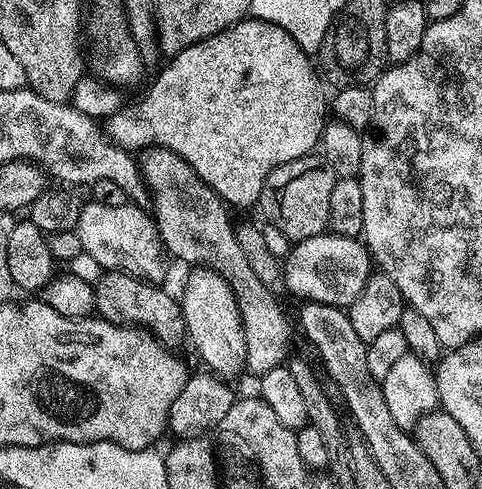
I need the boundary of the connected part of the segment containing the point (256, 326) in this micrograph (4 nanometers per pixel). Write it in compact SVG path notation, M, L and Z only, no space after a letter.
M154 146L144 148L143 151L139 152L138 166L140 169L140 178L144 180L144 186L148 189L148 194L150 196L150 207L154 212L156 228L158 229L158 233L160 234L160 240L162 240L165 245L167 254L171 256L171 258L173 255L174 258L181 259L182 262L188 263L187 265L211 267L212 270L217 271L217 273L223 276L224 280L230 285L230 289L232 290L234 297L238 301L238 313L242 317L242 325L244 326L244 340L246 341L246 361L244 362L245 368L247 368L249 372L252 370L254 373L253 376L259 377L261 375L265 375L266 373L270 373L270 369L285 366L286 360L289 358L288 350L290 350L292 347L292 325L294 329L293 320L292 323L290 320L288 320L288 315L286 312L284 312L283 305L279 303L280 299L277 298L277 296L262 283L262 281L260 280L260 272L254 266L253 260L252 263L250 260L248 260L248 255L246 252L244 252L244 247L242 244L240 244L240 239L238 236L236 236L235 229L232 228L232 219L230 216L228 216L228 214L230 214L230 211L226 206L224 200L216 194L214 188L212 188L210 185L206 185L206 181L202 181L202 177L198 177L198 173L194 173L194 169L190 166L190 164L187 163L186 160L184 160L181 155L174 153L166 147Z

